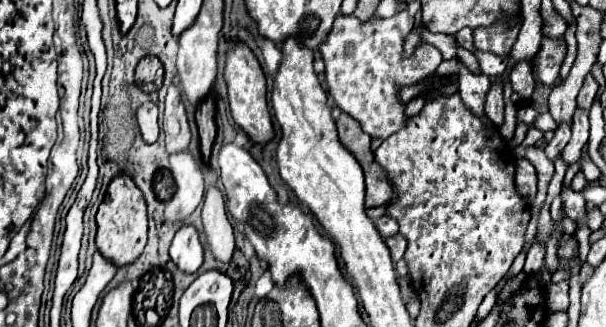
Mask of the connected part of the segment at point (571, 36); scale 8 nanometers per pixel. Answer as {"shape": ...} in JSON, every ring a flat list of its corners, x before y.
{"shape":[[574,19,573,22,570,25,568,25,568,28,565,33,565,41,567,43,567,54,560,70,560,78,562,80,565,80,567,78,577,55,577,41,575,37,576,28,577,22]]}

